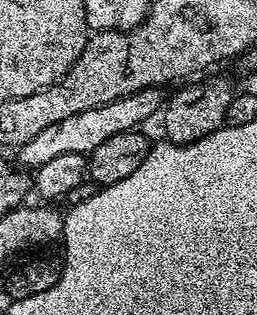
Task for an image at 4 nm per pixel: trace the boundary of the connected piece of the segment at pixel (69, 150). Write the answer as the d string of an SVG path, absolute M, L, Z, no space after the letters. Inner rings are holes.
M161 87L145 88L136 94L128 94L116 102L108 102L99 108L84 110L84 114L72 114L72 118L64 118L53 126L47 126L41 134L36 134L36 138L32 138L32 142L17 145L16 152L18 152L19 160L17 163L23 169L36 170L40 166L44 166L44 162L52 162L52 158L57 158L60 154L86 156L92 150L96 150L96 146L100 146L100 142L108 142L108 138L112 138L112 134L128 132L142 126L142 123L154 111L157 113L163 107L162 92Z

